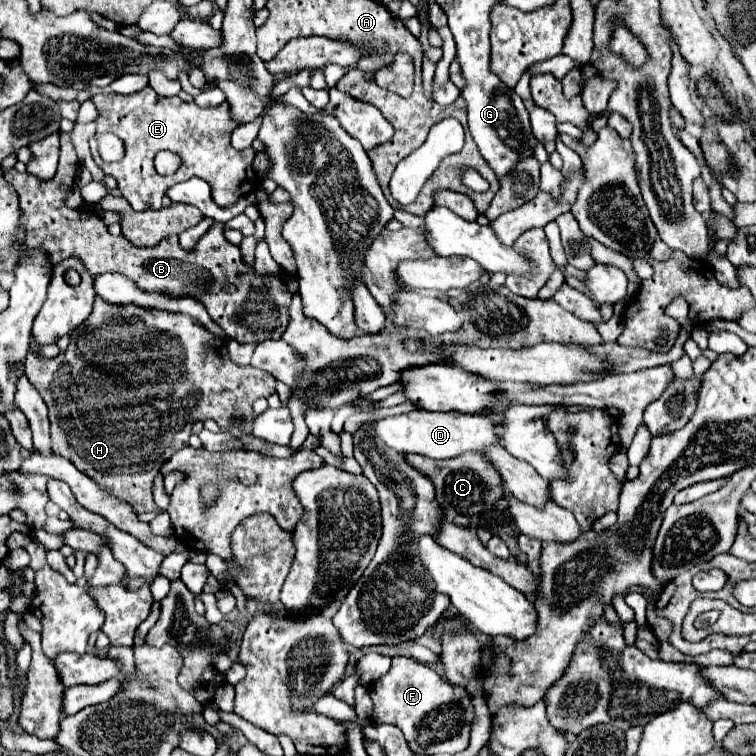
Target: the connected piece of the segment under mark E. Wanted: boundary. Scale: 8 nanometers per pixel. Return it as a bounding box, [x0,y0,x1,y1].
[90,86,256,210]

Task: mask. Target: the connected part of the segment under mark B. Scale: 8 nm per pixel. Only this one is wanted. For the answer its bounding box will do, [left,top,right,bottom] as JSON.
[4,132,292,342]

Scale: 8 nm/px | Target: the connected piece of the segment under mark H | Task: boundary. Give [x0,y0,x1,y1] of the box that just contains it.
[24,296,276,514]

